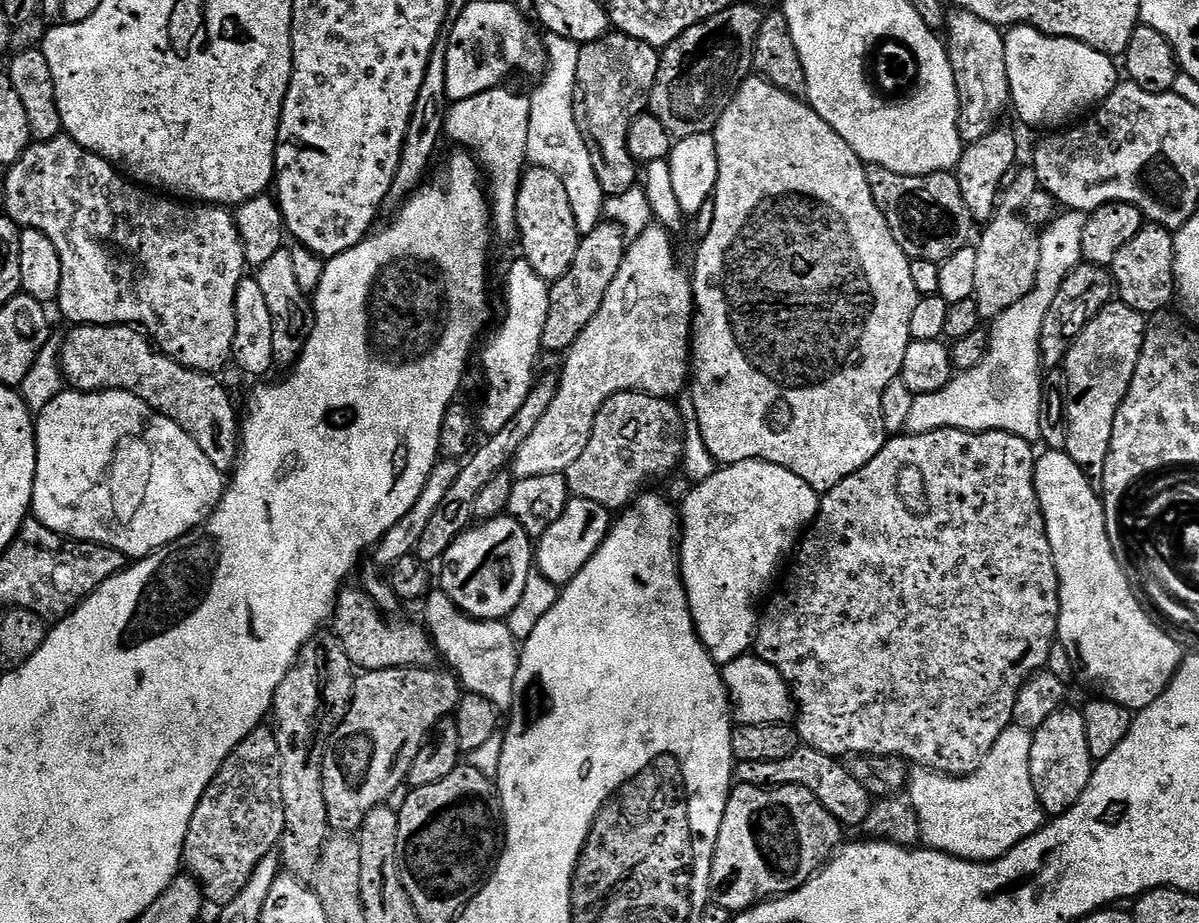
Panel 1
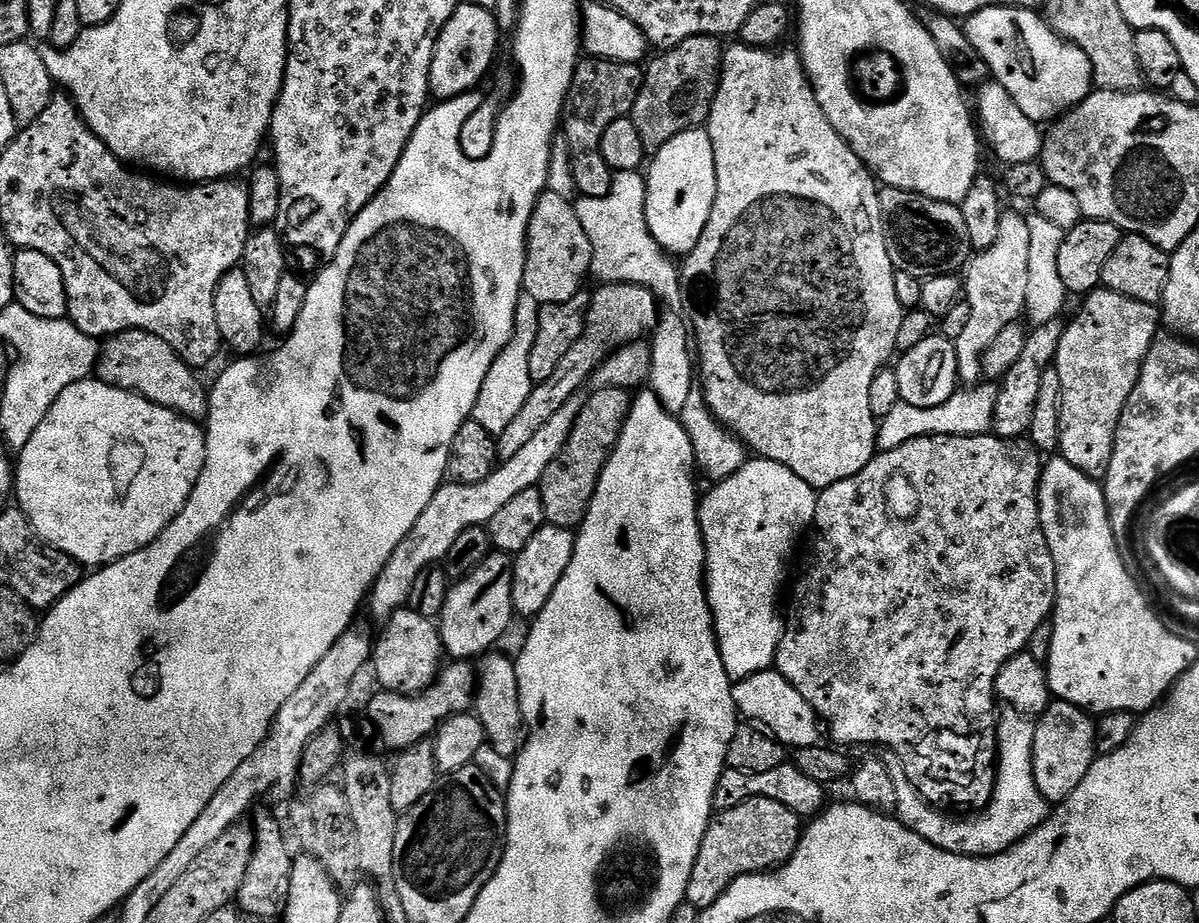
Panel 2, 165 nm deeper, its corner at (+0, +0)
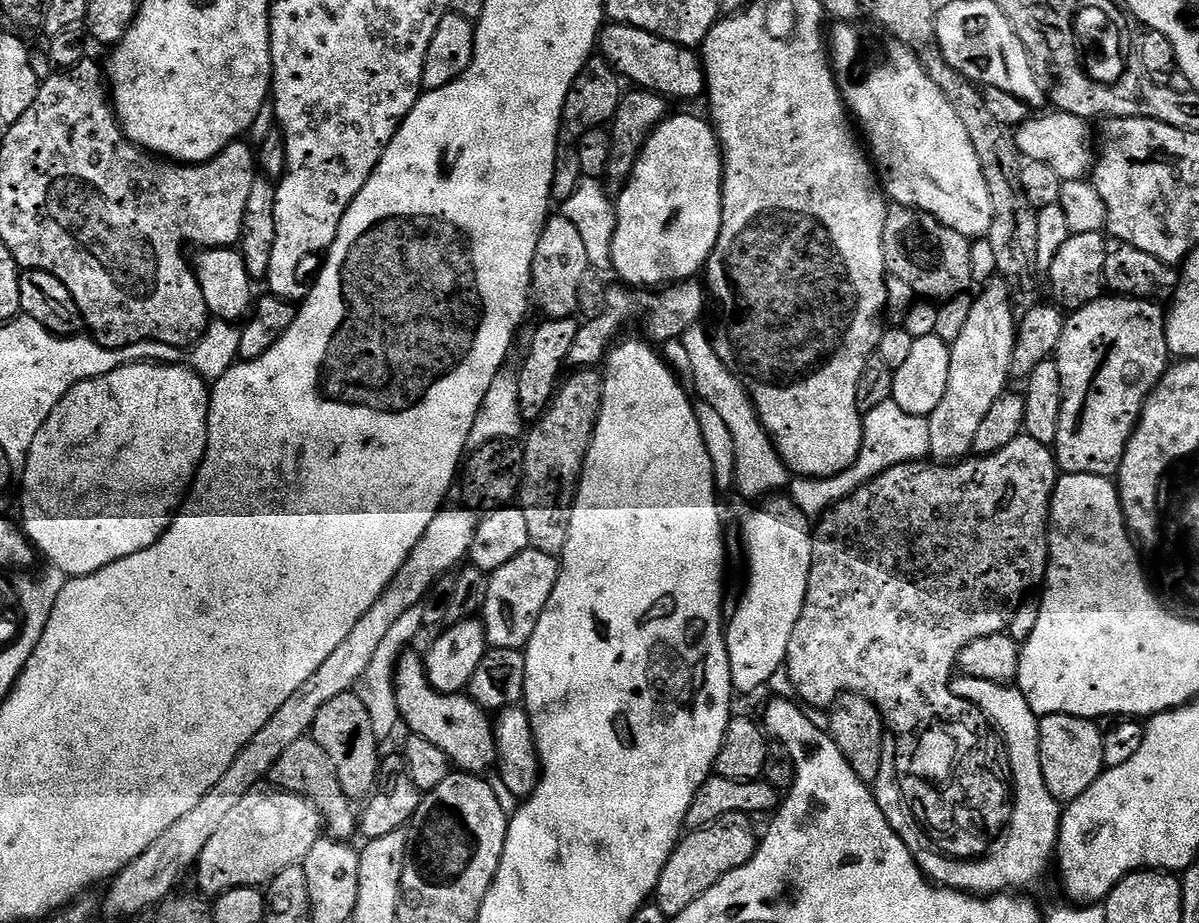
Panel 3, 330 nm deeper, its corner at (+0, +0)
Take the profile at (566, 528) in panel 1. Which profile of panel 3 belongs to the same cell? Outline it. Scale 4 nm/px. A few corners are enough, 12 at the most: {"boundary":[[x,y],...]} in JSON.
{"boundary":[[531,546],[491,572],[492,648],[527,649],[560,560]]}

